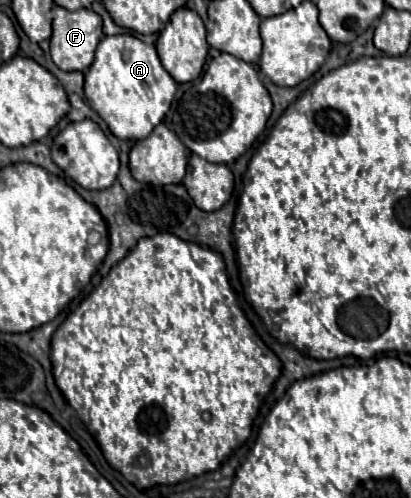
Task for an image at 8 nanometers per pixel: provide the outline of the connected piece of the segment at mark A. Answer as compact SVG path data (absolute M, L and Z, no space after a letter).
M124 33L100 39L94 63L86 73L84 91L90 107L108 123L118 139L146 139L168 113L176 81L162 67L154 45L146 45L138 37Z

